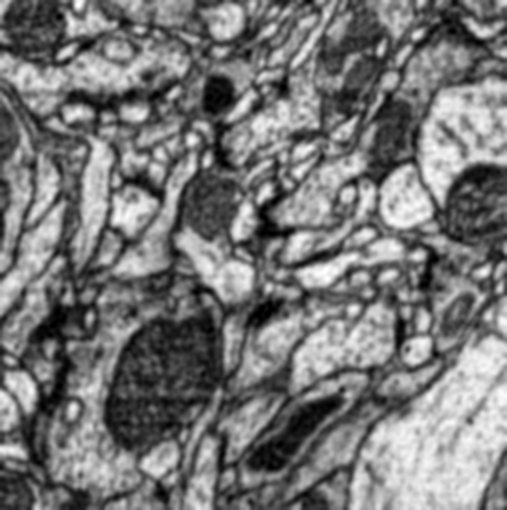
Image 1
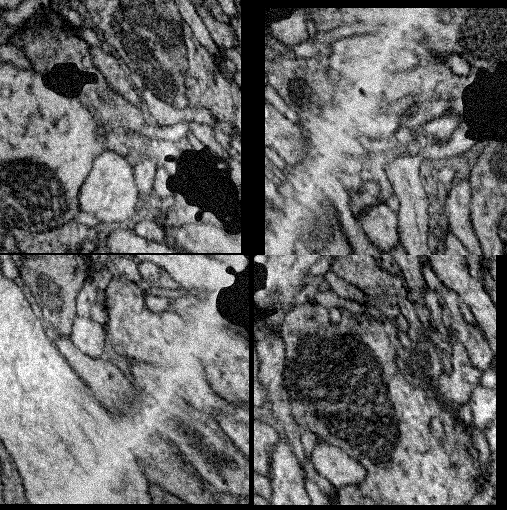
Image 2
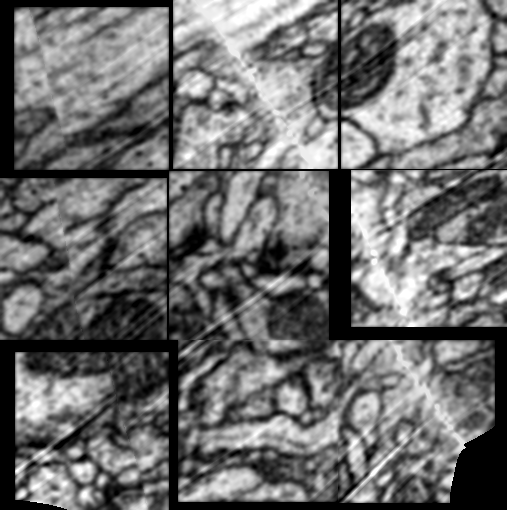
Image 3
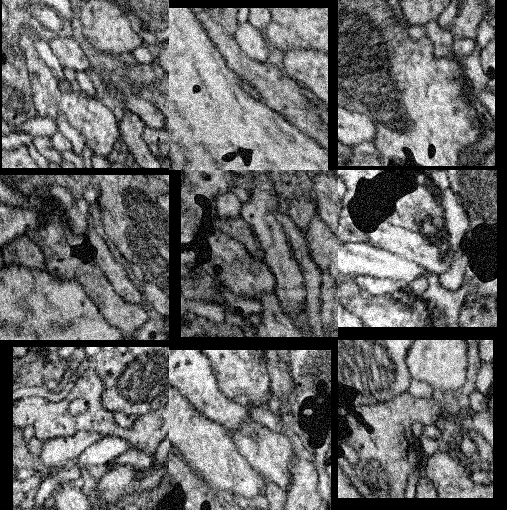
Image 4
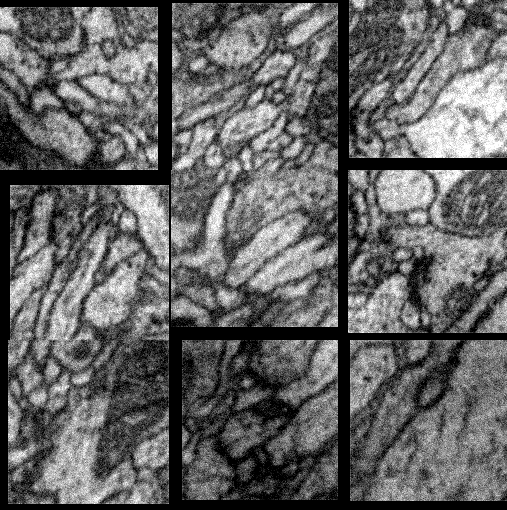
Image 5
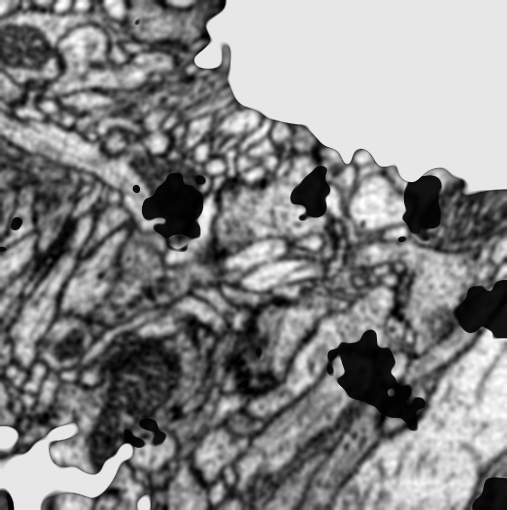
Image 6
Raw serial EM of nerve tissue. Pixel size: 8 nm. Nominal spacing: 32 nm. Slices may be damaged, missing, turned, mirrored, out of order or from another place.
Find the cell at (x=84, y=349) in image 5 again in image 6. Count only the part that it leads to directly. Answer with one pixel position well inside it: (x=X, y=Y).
(x=60, y=352)

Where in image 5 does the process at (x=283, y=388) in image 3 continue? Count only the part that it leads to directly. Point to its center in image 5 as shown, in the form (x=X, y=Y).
(x=128, y=222)

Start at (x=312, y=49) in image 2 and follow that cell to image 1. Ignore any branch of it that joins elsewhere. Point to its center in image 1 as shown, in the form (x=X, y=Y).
(x=219, y=52)

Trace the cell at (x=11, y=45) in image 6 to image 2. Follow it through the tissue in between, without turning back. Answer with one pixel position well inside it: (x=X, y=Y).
(x=492, y=31)

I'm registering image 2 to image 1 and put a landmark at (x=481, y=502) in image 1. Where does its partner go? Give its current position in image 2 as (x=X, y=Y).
(x=29, y=496)

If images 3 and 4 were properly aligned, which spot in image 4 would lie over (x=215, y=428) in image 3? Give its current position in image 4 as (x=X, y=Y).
(x=272, y=270)

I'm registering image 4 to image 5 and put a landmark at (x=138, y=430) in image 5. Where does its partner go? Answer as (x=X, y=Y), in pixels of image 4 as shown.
(x=366, y=102)

